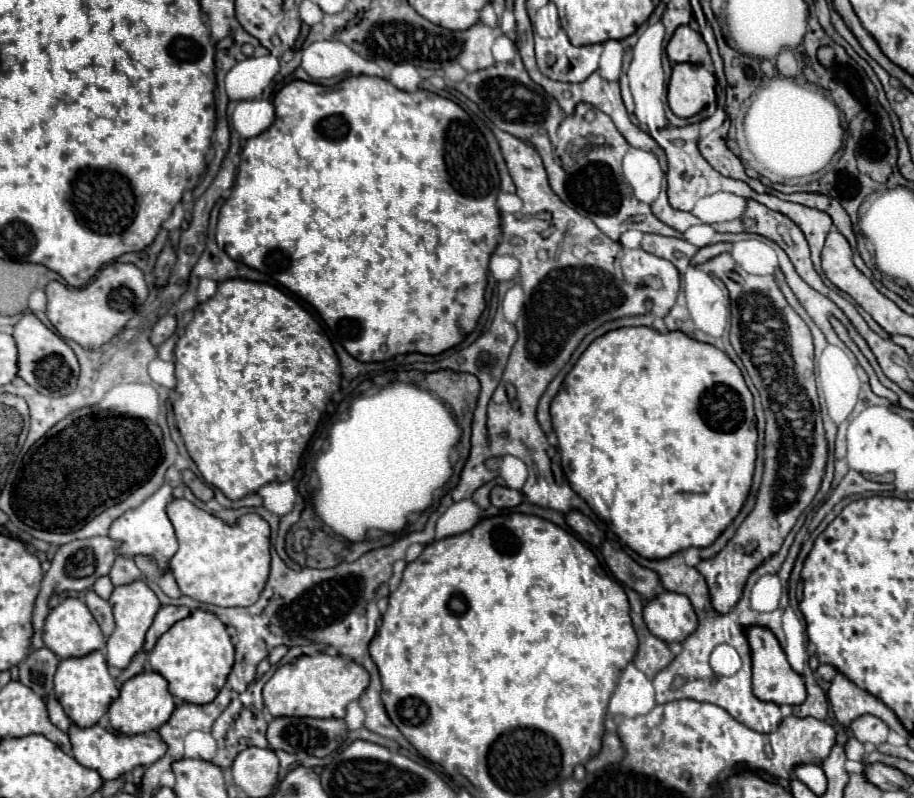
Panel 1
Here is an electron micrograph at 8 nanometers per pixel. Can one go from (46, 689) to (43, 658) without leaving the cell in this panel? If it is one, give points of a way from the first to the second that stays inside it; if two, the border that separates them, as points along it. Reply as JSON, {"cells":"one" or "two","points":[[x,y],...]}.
{"cells":"one","points":[[48,674]]}

